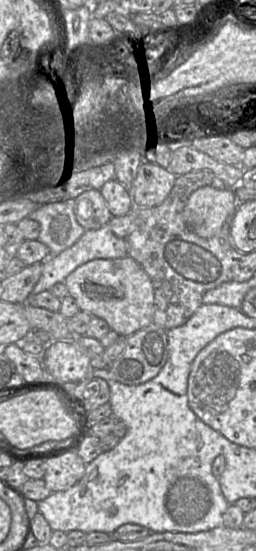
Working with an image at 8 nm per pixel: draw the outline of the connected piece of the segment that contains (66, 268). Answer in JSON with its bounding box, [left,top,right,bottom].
[31,224,128,296]

